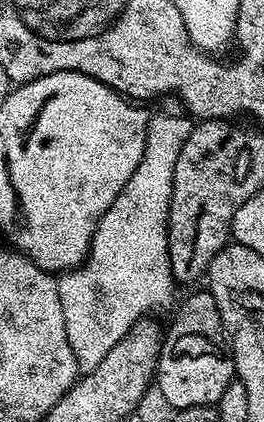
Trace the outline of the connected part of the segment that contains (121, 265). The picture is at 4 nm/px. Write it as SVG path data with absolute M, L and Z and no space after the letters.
M179 114L149 118L142 160L96 226L88 256L81 266L59 276L58 297L62 301L62 317L66 317L66 337L74 349L74 357L85 372L96 369L138 320L151 314L155 308L166 309L172 303L174 280L169 259L169 203L173 195L174 166L194 126L189 116Z

